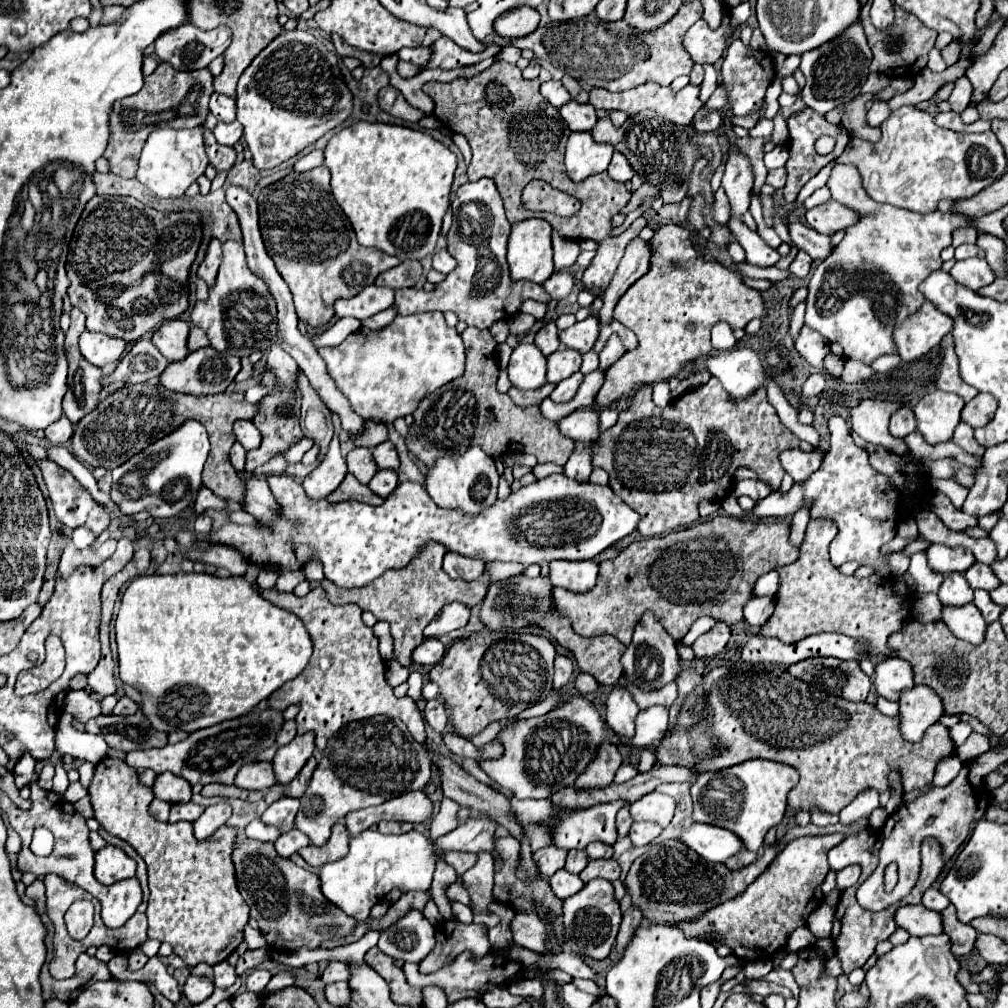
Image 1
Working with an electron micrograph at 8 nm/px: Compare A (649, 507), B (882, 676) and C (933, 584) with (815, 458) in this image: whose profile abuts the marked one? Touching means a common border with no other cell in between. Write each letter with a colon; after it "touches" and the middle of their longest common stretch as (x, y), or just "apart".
A: touches (791, 448)
B: apart
C: apart

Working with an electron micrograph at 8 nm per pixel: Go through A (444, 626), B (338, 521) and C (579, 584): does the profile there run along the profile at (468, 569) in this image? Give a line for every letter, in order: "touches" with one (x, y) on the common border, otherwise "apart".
A: apart
B: touches (467, 556)
C: apart

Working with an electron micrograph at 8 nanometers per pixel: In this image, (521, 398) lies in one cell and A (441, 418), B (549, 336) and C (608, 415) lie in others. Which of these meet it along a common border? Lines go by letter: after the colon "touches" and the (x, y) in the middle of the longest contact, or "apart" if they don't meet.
A: touches (519, 404)
B: apart
C: apart

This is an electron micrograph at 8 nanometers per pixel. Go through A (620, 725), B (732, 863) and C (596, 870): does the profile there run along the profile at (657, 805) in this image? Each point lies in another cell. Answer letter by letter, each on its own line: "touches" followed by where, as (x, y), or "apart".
A: apart
B: apart
C: apart

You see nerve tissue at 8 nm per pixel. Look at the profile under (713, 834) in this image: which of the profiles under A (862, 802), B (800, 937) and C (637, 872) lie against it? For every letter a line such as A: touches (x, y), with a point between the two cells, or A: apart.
A: apart
B: apart
C: touches (697, 853)

